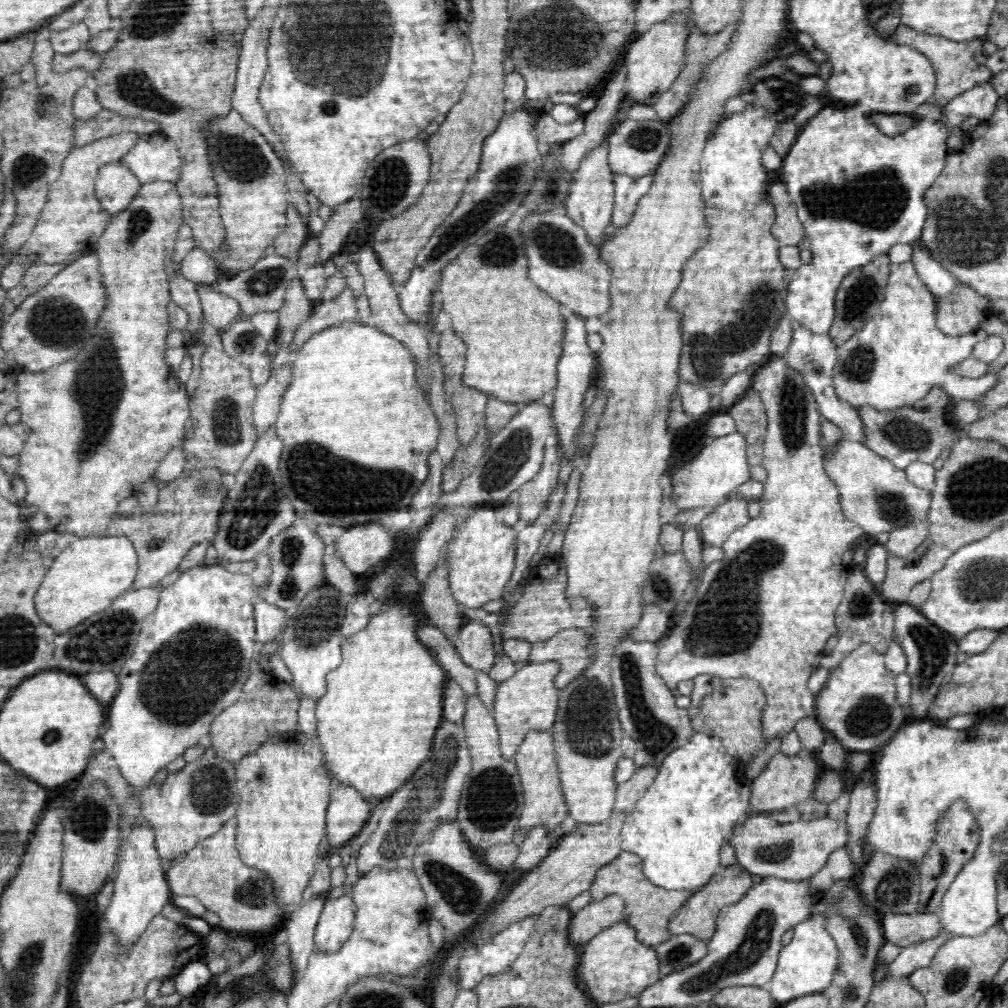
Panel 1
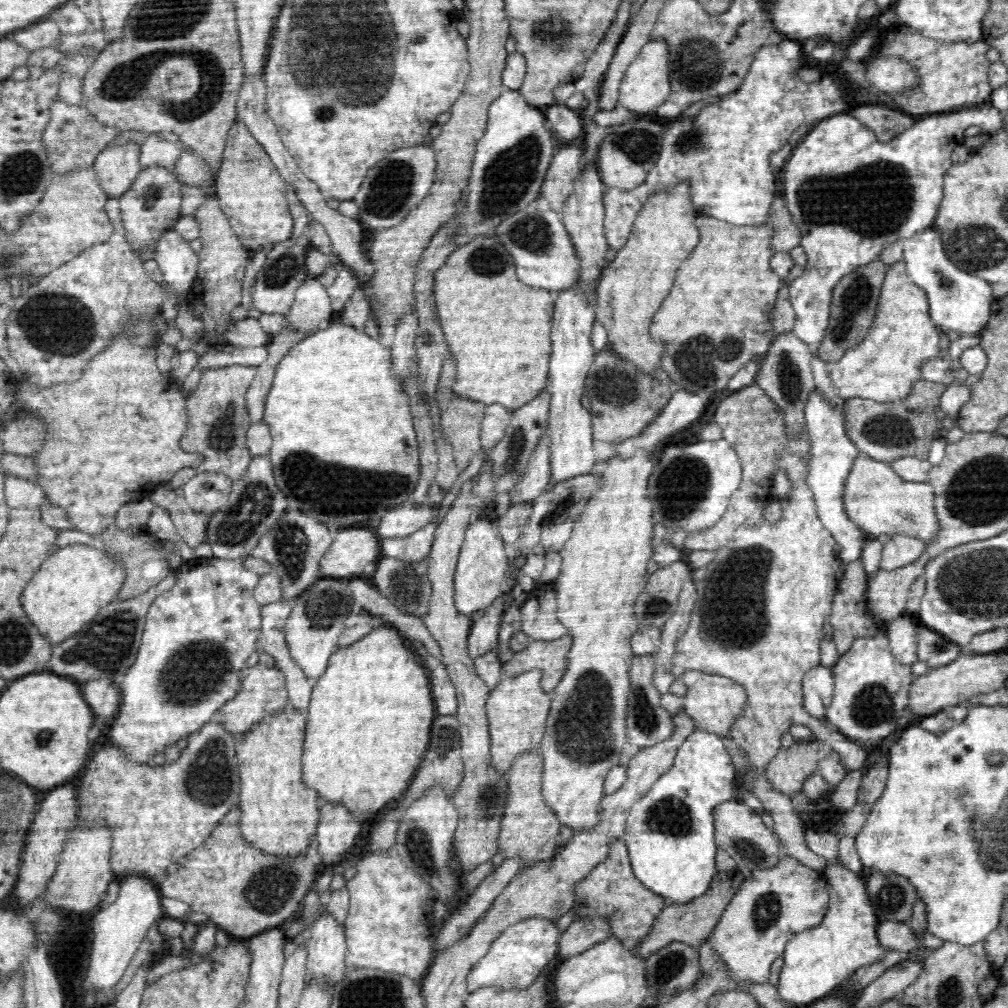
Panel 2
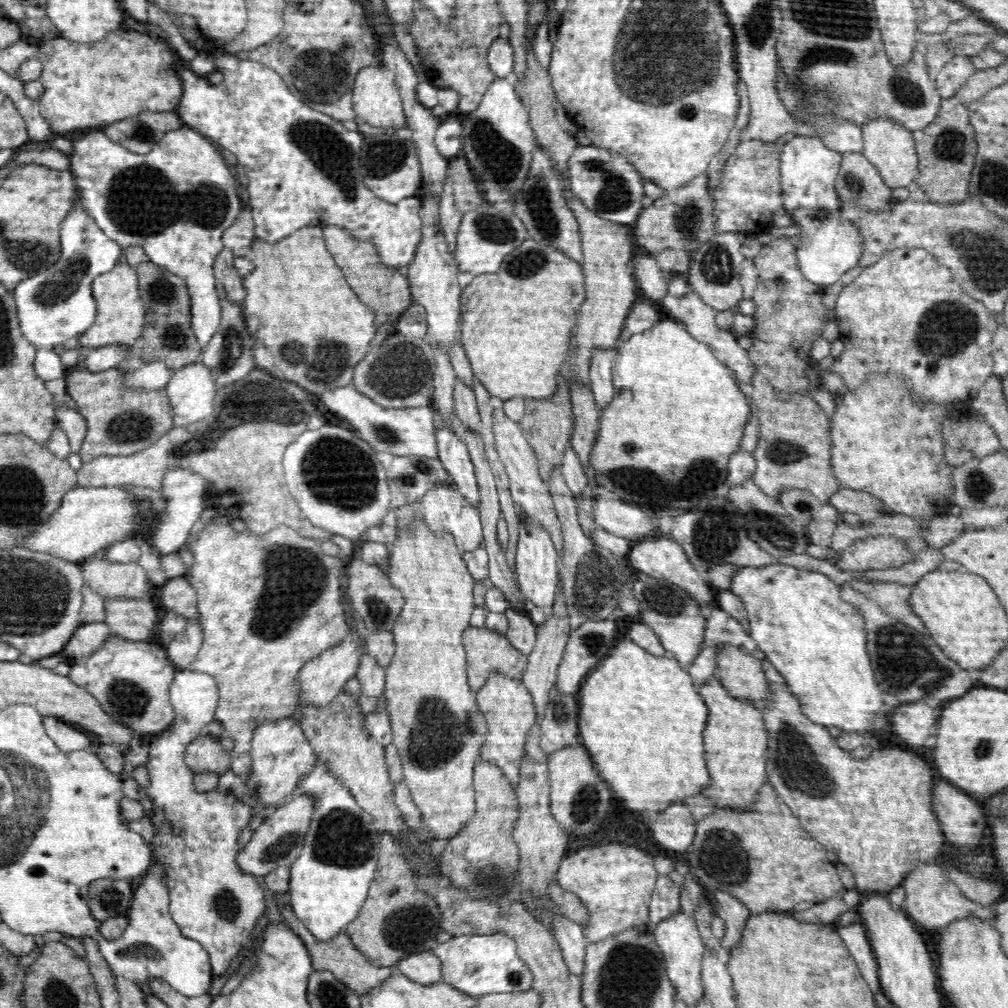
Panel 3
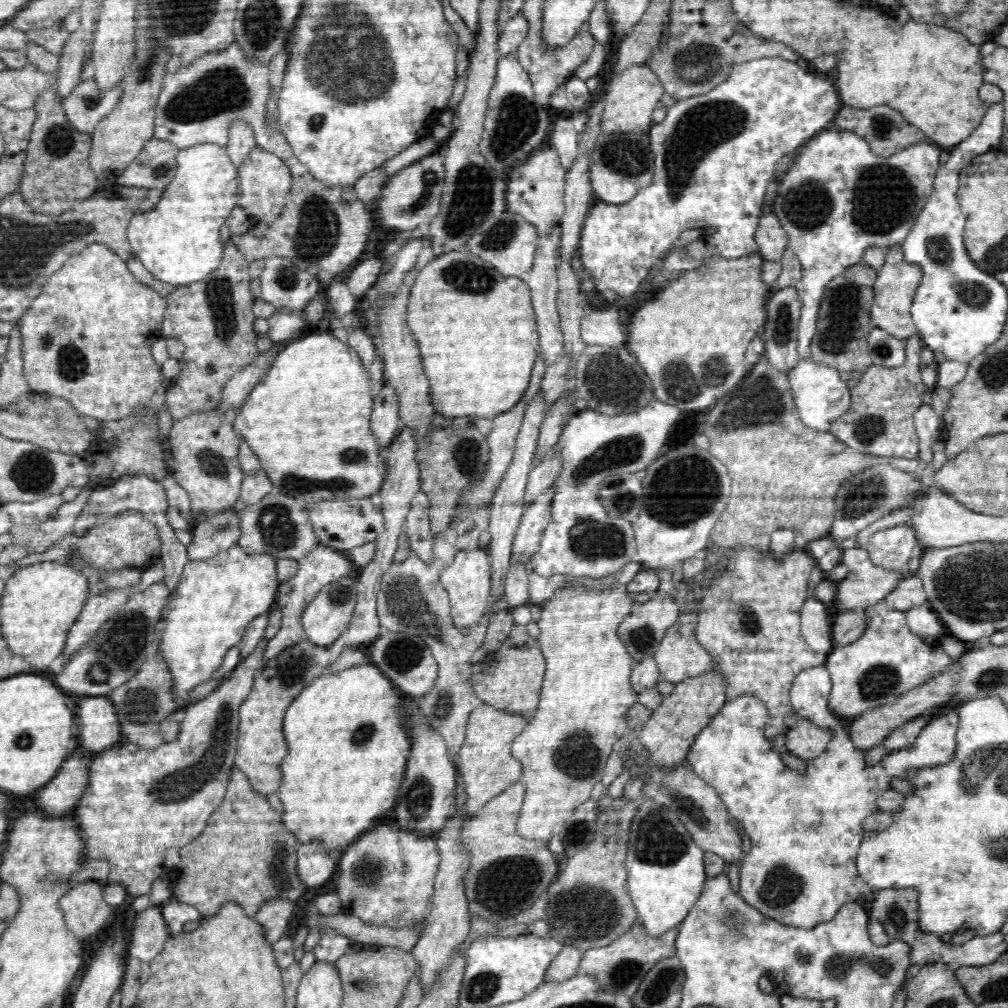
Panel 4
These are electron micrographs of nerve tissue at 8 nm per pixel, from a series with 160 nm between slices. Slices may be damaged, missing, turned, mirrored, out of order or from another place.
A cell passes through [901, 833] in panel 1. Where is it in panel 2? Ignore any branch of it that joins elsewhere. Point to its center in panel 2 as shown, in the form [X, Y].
[966, 813]

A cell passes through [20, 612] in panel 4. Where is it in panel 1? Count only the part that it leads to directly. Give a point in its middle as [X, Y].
[87, 578]

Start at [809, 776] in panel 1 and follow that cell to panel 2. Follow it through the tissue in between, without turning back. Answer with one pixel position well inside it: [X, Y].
[790, 768]

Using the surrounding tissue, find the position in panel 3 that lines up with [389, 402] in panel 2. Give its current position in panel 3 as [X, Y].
[607, 392]

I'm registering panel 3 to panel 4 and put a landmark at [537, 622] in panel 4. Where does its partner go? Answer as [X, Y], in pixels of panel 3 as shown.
[481, 608]

